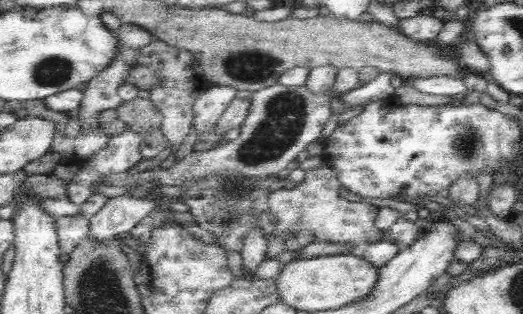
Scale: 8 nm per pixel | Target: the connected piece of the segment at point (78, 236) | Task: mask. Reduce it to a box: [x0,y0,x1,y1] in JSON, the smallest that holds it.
[55,216,89,255]

